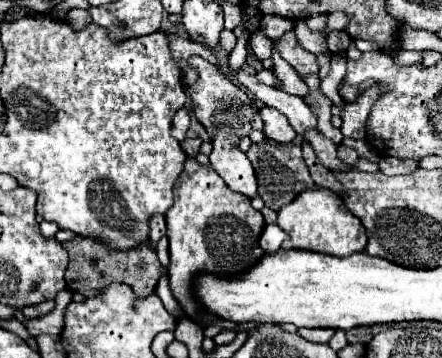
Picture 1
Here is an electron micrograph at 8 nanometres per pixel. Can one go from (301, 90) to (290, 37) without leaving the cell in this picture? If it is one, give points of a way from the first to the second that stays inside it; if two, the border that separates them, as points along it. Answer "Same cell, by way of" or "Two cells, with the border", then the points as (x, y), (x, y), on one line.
Two cells, with the border (275, 47), (280, 53), (281, 59), (286, 60), (296, 70), (298, 76), (304, 79)

